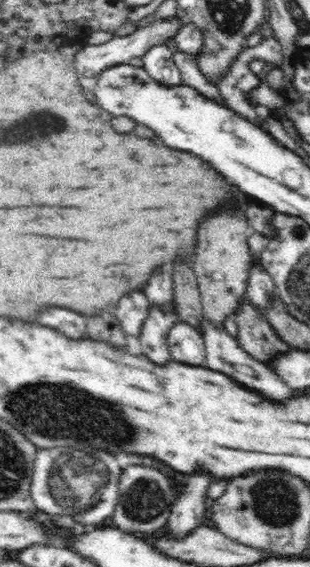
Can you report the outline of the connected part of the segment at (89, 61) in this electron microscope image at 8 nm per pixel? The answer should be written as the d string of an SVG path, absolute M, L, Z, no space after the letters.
M173 16L172 18L160 18L146 27L137 28L131 35L125 35L125 37L115 36L99 45L89 45L79 49L79 53L75 55L74 65L75 71L78 75L78 80L83 86L85 96L91 100L95 100L95 96L91 93L92 88L96 83L96 79L100 73L103 73L108 67L114 65L128 64L133 57L143 57L153 46L167 44L169 39L174 39L177 32L182 27L185 19L181 16Z

